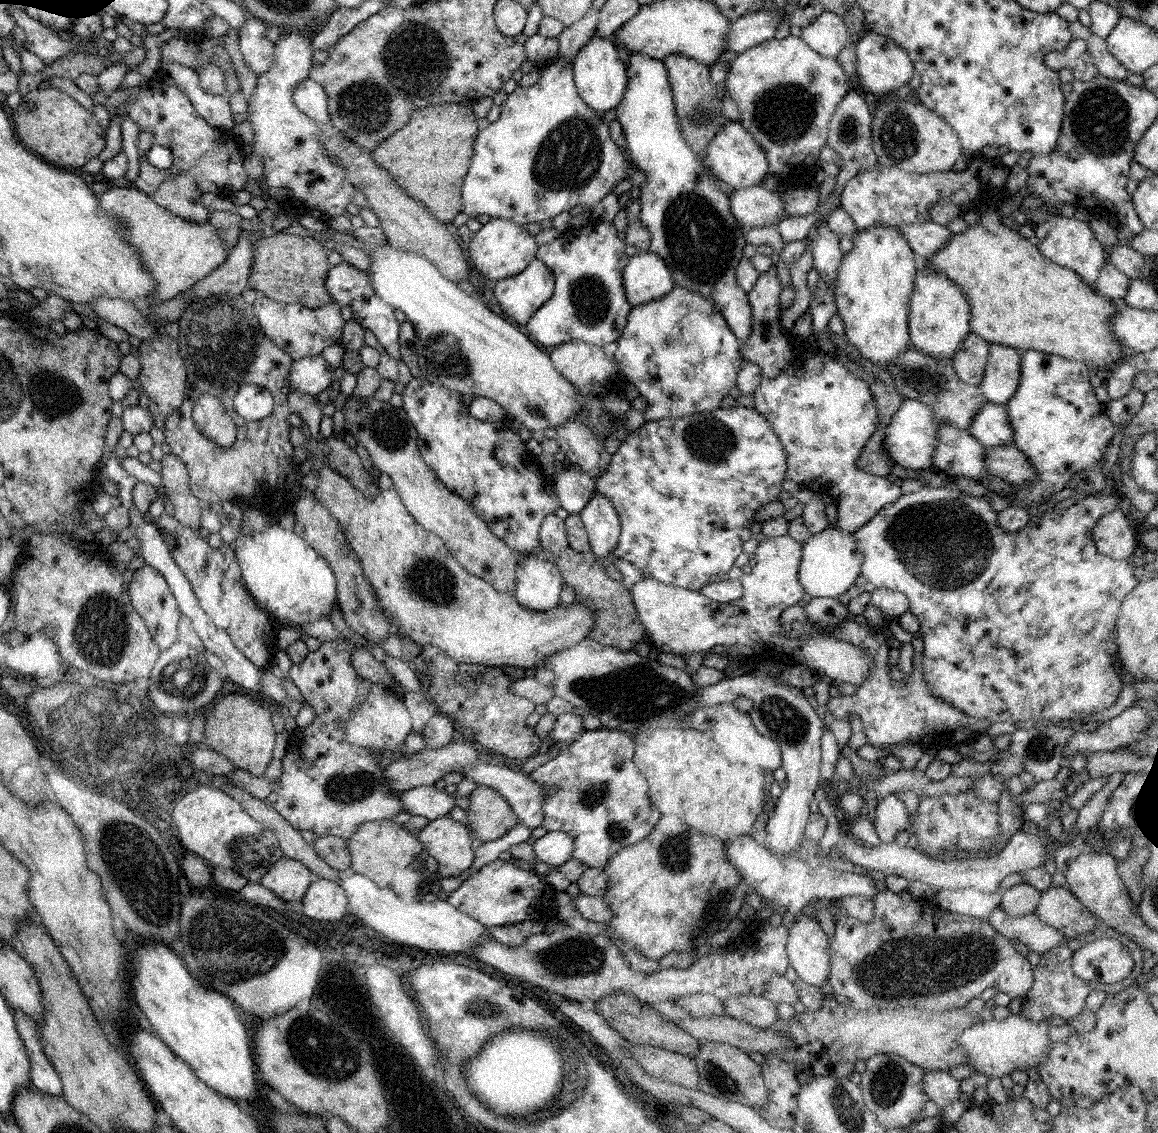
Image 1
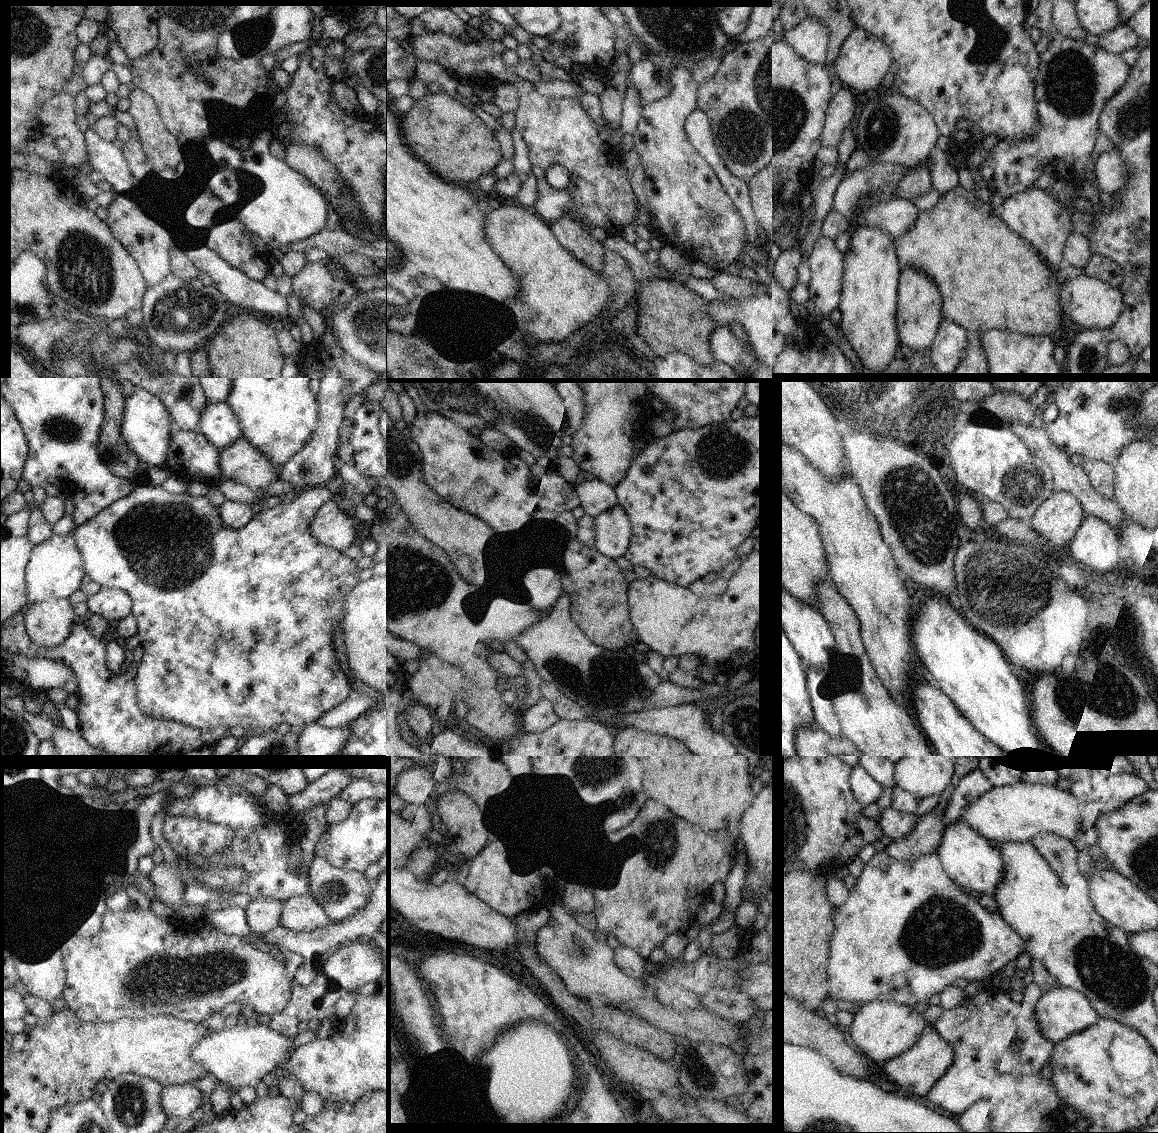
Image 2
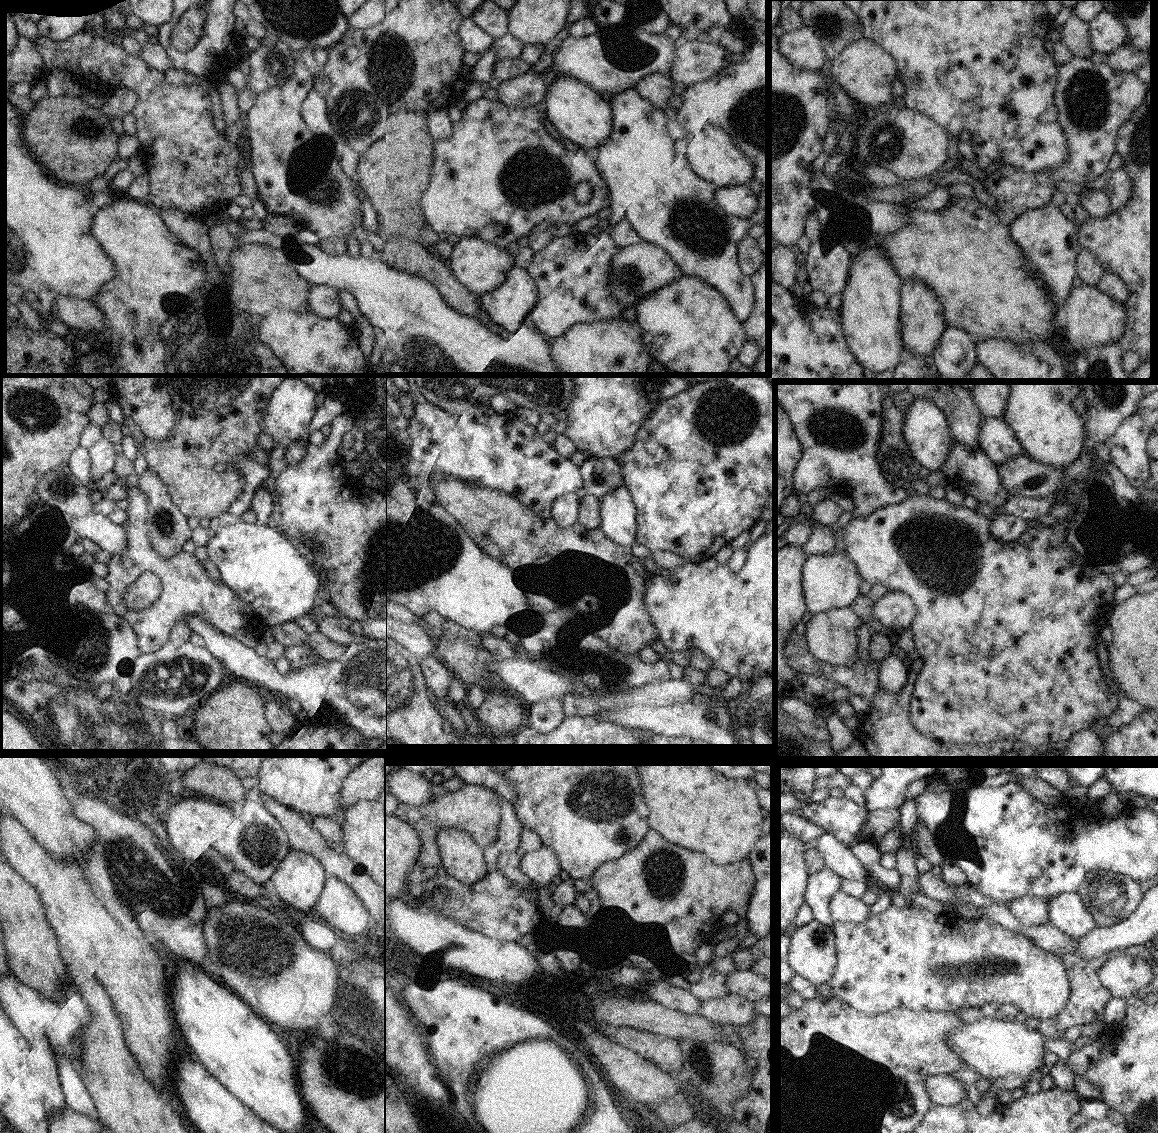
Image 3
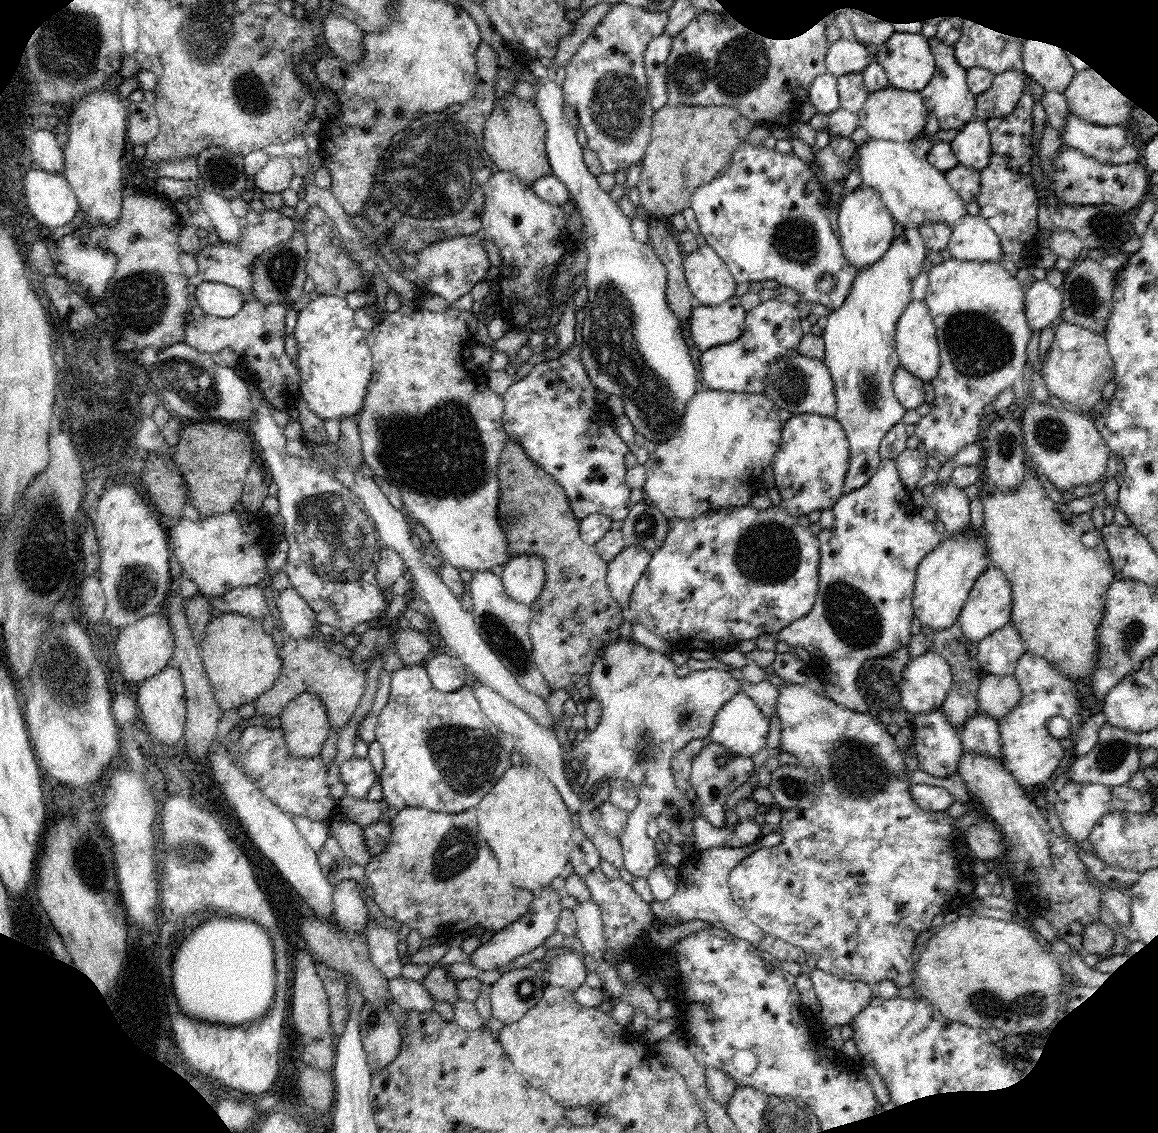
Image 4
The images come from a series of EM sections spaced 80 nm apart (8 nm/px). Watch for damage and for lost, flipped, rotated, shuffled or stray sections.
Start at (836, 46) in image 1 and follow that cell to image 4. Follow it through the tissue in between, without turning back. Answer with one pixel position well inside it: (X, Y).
(1043, 306)

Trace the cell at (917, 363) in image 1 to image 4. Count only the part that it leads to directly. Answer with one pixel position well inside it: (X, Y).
(960, 653)

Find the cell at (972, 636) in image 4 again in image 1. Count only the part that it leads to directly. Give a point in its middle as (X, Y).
(940, 315)

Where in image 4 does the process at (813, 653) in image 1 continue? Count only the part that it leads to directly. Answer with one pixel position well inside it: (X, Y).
(643, 701)

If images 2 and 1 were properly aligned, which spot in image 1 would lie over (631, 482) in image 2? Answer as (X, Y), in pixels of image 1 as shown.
(613, 475)

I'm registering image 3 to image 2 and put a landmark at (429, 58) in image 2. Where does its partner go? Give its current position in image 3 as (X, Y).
(56, 57)

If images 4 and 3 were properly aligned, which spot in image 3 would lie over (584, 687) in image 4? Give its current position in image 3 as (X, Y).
(666, 641)

